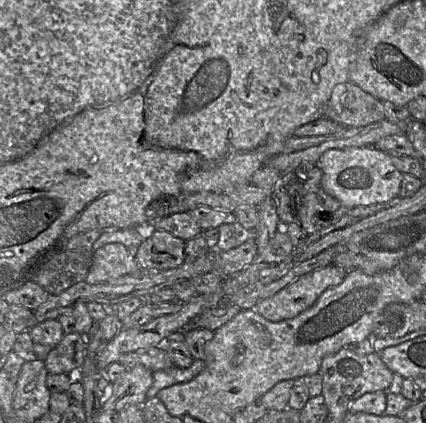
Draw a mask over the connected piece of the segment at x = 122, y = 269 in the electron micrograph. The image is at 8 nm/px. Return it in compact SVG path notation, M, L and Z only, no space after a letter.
M109 243L93 250L92 263L84 279L88 284L102 284L140 269L130 251L121 243Z

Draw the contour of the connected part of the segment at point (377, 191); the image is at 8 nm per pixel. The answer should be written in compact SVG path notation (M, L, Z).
M375 146L327 150L315 166L323 172L322 189L348 209L385 203L399 197L403 173L394 166L389 153Z

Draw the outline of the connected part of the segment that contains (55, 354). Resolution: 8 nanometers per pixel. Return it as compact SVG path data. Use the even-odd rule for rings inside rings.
M64 333L44 360L48 373L76 375L85 361L86 348L87 338L84 334Z

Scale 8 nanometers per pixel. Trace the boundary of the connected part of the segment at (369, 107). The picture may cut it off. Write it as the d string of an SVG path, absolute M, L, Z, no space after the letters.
M351 81L332 91L325 117L346 127L366 126L385 119L383 102Z

